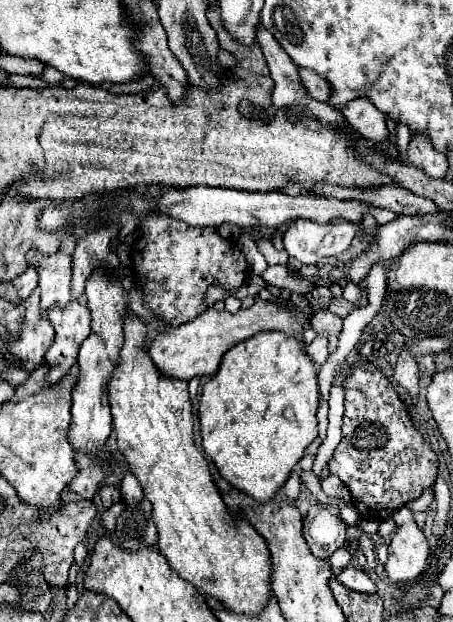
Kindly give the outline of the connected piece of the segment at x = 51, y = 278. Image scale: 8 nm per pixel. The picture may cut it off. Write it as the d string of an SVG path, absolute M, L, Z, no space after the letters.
M32 248L30 264L38 266L38 286L42 290L40 308L46 312L52 304L66 306L72 298L72 256L56 252L44 256L40 250Z

